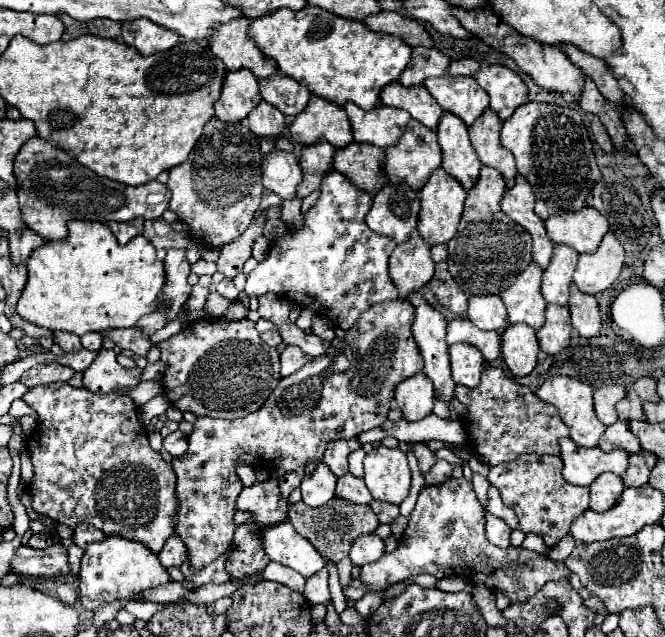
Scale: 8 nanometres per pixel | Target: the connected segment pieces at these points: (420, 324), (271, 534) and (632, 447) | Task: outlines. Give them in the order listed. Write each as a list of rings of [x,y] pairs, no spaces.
[[[420,291],[408,295],[410,303],[416,305],[416,319],[412,323],[412,333],[418,343],[418,349],[424,357],[424,373],[434,383],[434,389],[440,393],[442,401],[450,403],[454,395],[454,381],[450,375],[450,357],[446,337],[446,319],[438,313]]]
[[[290,521],[276,523],[272,527],[260,527],[256,531],[266,555],[272,561],[286,565],[304,577],[314,575],[326,565],[322,555],[308,543],[308,539],[294,531]]]
[[[616,421],[616,423],[608,425],[604,435],[600,437],[598,447],[602,451],[612,451],[612,449],[620,447],[620,449],[626,449],[628,453],[638,453],[642,449],[640,439],[636,439],[636,435],[632,435],[626,421]]]

